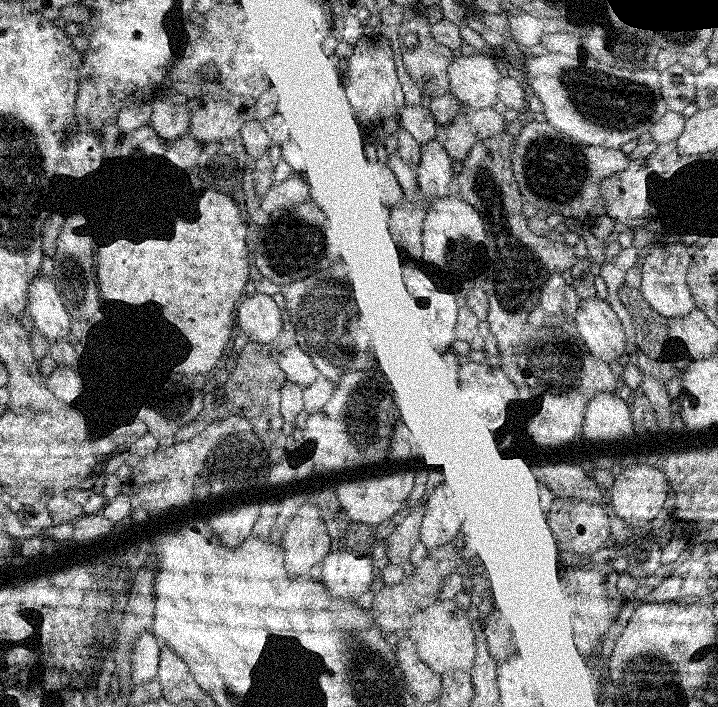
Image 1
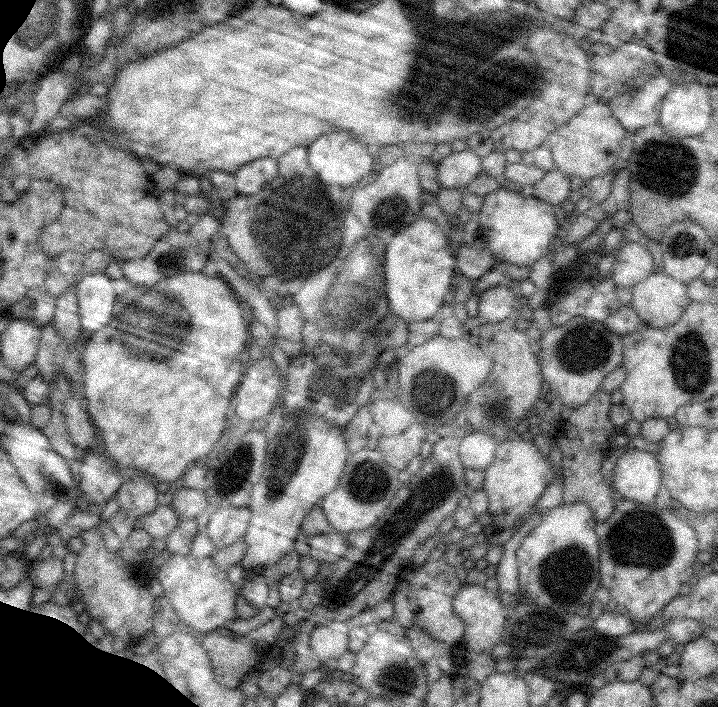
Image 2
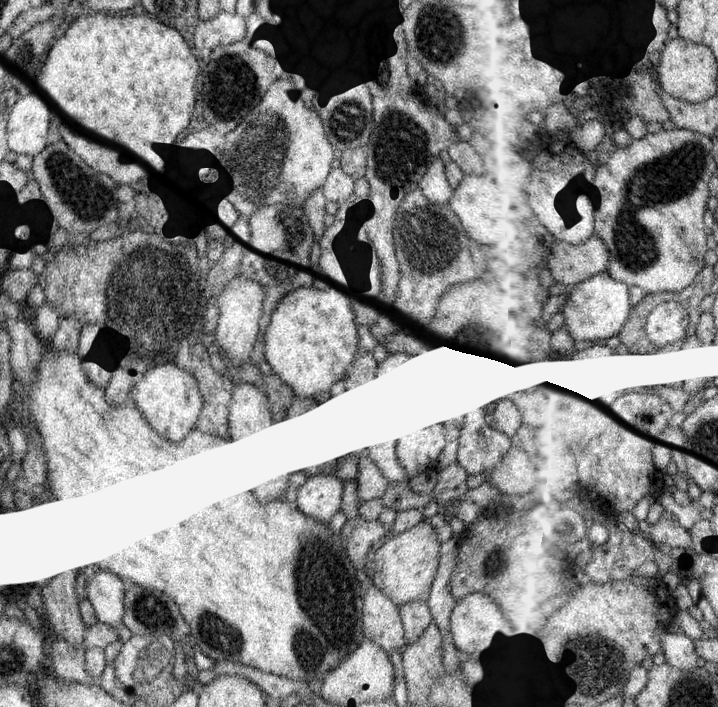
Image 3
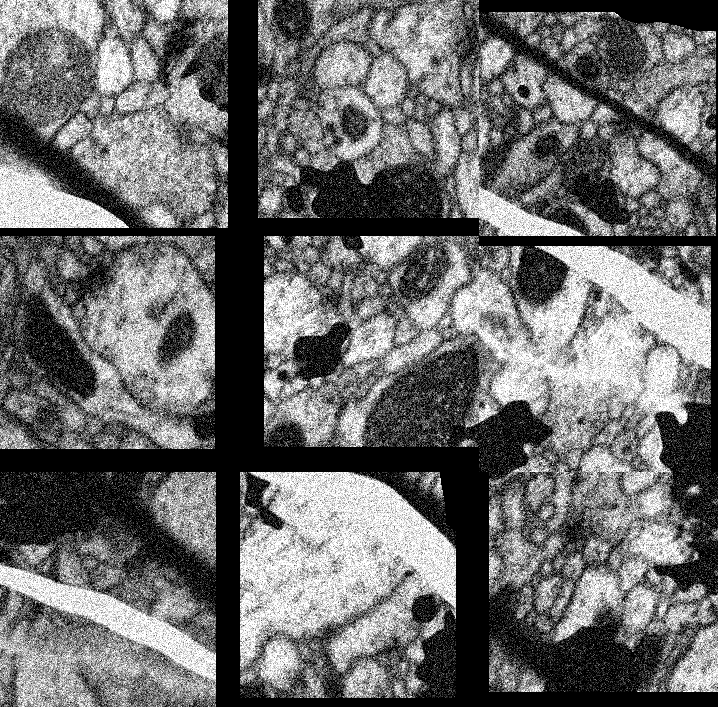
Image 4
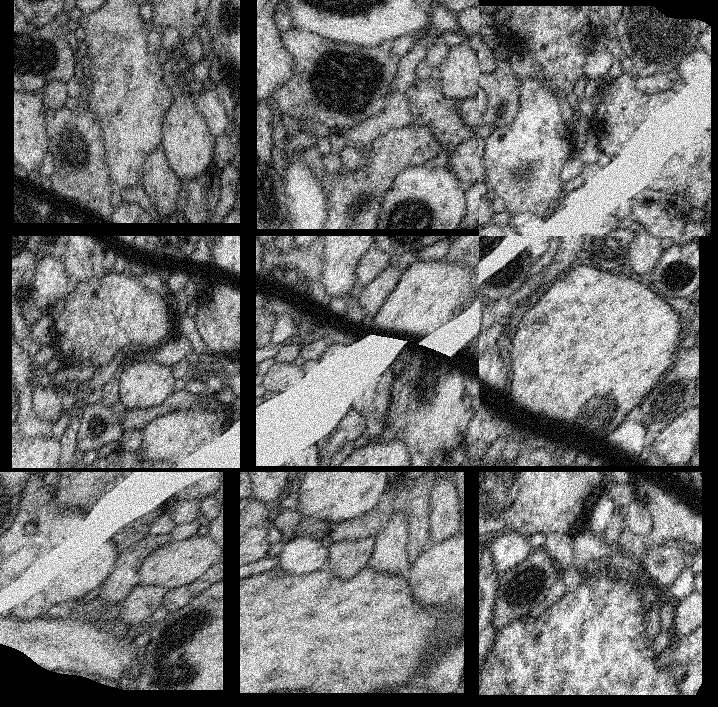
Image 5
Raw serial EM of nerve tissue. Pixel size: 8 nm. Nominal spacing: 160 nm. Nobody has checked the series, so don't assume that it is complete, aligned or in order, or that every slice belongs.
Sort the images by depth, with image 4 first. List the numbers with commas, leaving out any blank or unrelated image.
4, 2, 3, 1, 5

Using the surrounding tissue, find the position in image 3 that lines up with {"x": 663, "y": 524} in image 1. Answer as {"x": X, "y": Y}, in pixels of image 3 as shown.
{"x": 574, "y": 493}

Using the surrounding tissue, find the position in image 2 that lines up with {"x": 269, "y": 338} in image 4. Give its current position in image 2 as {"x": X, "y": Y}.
{"x": 541, "y": 208}

